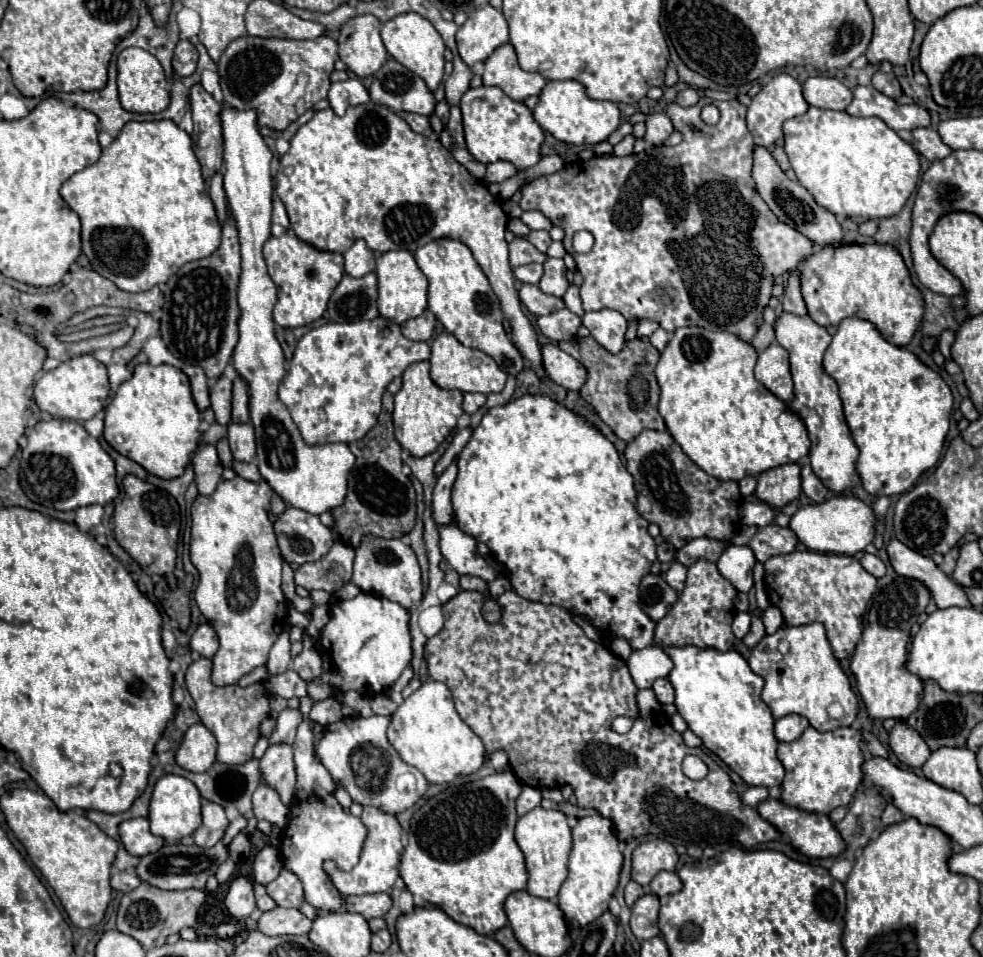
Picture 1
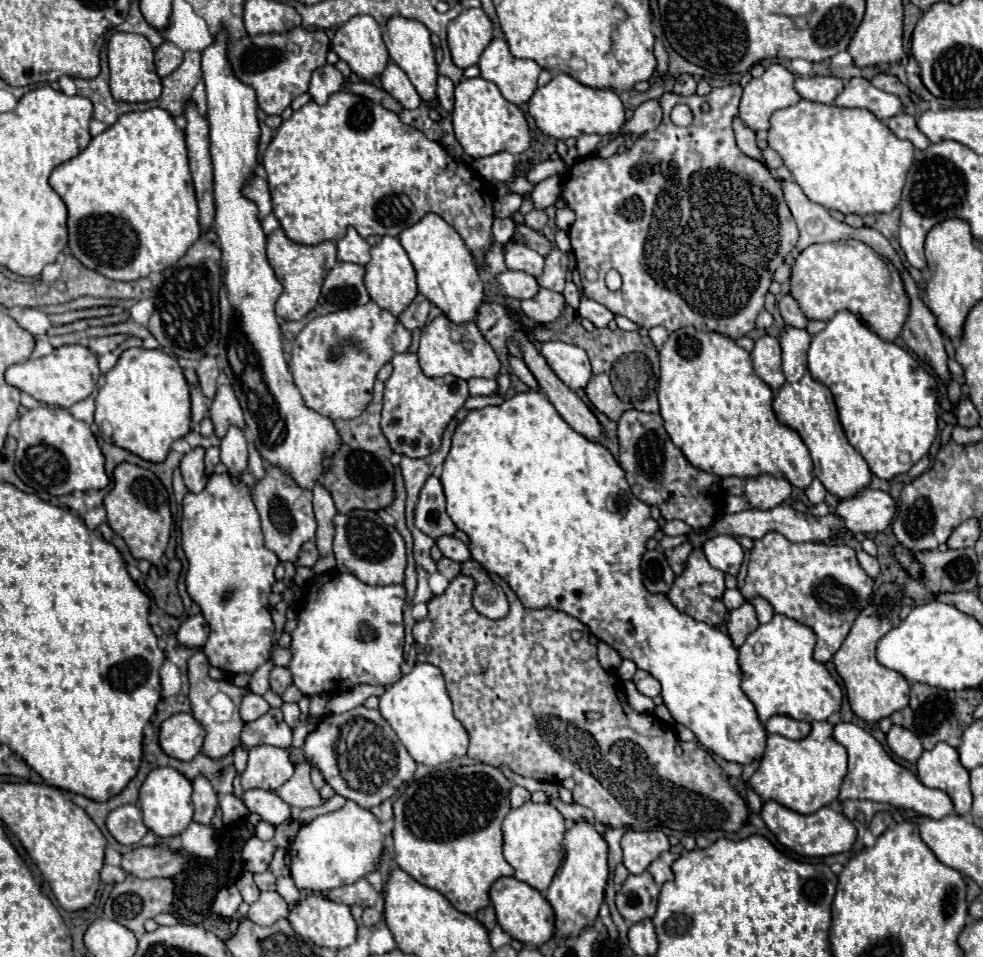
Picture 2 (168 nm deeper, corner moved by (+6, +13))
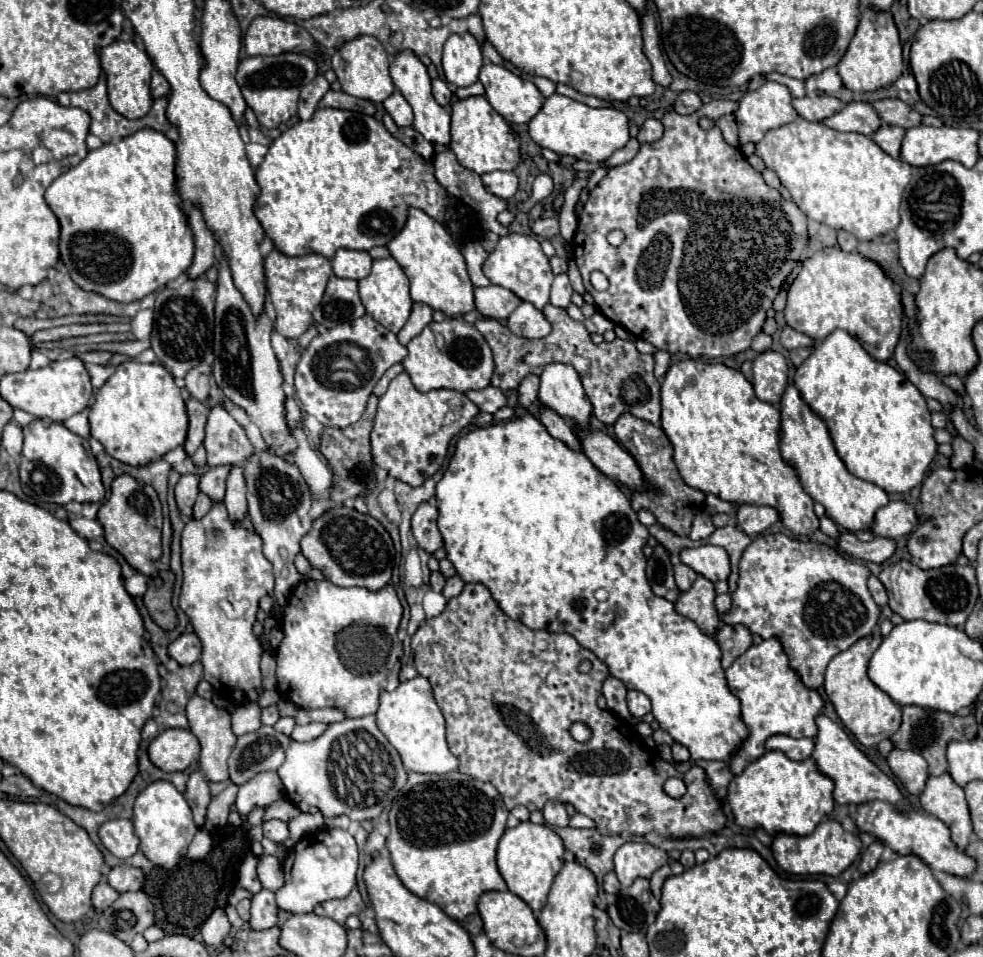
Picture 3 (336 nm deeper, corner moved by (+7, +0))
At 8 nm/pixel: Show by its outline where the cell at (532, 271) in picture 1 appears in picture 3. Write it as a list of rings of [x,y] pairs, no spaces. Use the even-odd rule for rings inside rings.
[[[529,234],[501,236],[495,250],[489,252],[483,264],[483,272],[491,280],[491,284],[509,288],[515,296],[519,296],[525,302],[531,302],[537,310],[543,310],[543,306],[549,302],[549,290],[555,276],[551,272],[549,258],[543,254],[541,244],[537,242],[535,236]]]

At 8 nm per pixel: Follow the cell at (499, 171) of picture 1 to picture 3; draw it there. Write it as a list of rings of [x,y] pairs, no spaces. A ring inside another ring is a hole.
[[[491,172],[491,174],[483,174],[483,186],[487,192],[509,200],[513,198],[513,194],[517,192],[517,176],[515,172]]]

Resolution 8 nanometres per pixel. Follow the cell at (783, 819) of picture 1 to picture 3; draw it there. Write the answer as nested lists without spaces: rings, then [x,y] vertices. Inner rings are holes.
[[[825,820],[821,822],[809,836],[787,836],[787,834],[777,834],[773,838],[773,856],[781,870],[787,874],[829,874],[829,876],[839,876],[845,868],[849,868],[859,852],[861,852],[861,840],[857,834],[845,832],[843,826],[835,820]]]

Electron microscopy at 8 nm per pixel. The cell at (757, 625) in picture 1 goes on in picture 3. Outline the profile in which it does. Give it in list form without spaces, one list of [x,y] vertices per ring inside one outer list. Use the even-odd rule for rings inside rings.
[[[723,624],[717,630],[715,638],[723,652],[723,668],[729,668],[733,664],[733,660],[751,646],[751,632],[741,624],[735,624],[735,626]]]

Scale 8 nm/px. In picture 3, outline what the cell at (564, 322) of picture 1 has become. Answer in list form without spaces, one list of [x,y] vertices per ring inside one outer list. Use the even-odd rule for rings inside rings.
[[[521,302],[517,310],[507,318],[507,328],[521,338],[545,338],[551,332],[551,324],[541,310],[535,310],[529,302]]]

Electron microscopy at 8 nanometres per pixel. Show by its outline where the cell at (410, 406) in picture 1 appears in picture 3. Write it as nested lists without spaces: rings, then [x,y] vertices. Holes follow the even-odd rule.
[[[401,372],[391,380],[387,392],[379,398],[371,430],[373,464],[409,486],[421,486],[443,466],[453,436],[467,428],[477,414],[479,408],[463,392],[431,390],[421,394],[411,384],[411,378]]]

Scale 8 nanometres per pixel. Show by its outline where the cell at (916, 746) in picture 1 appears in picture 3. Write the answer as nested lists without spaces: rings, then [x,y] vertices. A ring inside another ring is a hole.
[[[895,748],[887,756],[887,762],[893,774],[901,780],[901,784],[907,788],[909,794],[919,796],[923,792],[925,780],[927,780],[927,762],[921,754]]]

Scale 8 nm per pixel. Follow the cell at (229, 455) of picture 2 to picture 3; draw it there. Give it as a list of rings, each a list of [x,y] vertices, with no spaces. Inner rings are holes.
[[[233,466],[231,474],[227,478],[227,494],[225,494],[225,508],[229,514],[229,520],[233,524],[241,522],[247,516],[247,500],[245,500],[245,482],[243,482],[243,470],[241,466]]]

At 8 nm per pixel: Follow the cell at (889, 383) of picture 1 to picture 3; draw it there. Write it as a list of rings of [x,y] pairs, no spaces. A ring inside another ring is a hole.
[[[835,330],[815,346],[811,356],[797,368],[793,384],[801,400],[827,424],[835,450],[853,476],[877,484],[887,494],[906,493],[921,484],[937,454],[937,442],[923,394],[899,370],[885,362],[875,362],[849,332]]]

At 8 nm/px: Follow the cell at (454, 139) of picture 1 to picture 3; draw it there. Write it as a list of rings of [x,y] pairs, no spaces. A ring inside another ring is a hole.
[[[435,78],[433,80],[433,96],[443,108],[449,108],[449,102],[451,102],[451,96],[453,96],[453,88],[447,82],[443,82],[441,78]]]

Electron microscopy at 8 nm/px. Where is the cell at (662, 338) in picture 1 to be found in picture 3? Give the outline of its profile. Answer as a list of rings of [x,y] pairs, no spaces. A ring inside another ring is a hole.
[[[657,352],[655,354],[655,378],[657,380],[663,378],[663,374],[669,368],[669,362],[671,362],[671,354],[667,354],[667,352]]]

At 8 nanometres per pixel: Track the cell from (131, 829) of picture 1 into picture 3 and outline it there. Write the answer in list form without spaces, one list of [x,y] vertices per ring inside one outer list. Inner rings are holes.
[[[125,818],[105,822],[99,828],[99,838],[101,844],[121,860],[133,856],[139,850],[139,838],[133,832],[133,822]]]

